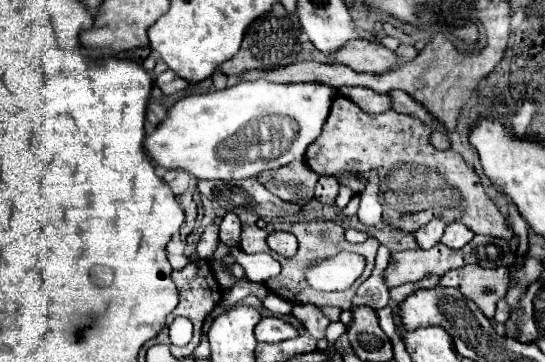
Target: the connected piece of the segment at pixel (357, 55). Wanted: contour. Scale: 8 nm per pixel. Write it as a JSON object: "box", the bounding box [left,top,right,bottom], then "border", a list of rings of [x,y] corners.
{"box":[336,40,398,74],"border":[[[350,40],[336,52],[336,60],[350,66],[352,70],[372,74],[384,74],[398,66],[398,58],[392,50],[368,40]]]}

